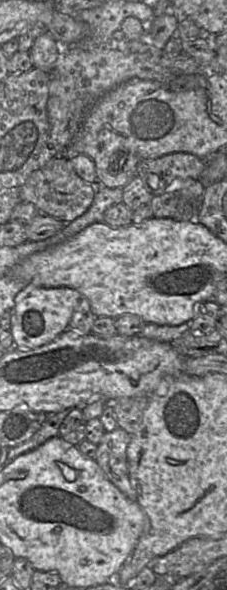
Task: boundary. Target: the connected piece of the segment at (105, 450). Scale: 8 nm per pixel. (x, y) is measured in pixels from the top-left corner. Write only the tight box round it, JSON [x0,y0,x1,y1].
[96,427,137,501]

